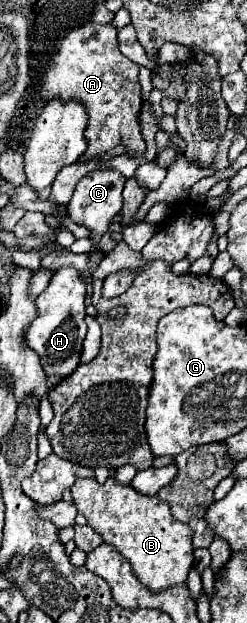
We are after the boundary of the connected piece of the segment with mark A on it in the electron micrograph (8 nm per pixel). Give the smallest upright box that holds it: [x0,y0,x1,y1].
[35,21,147,163]

